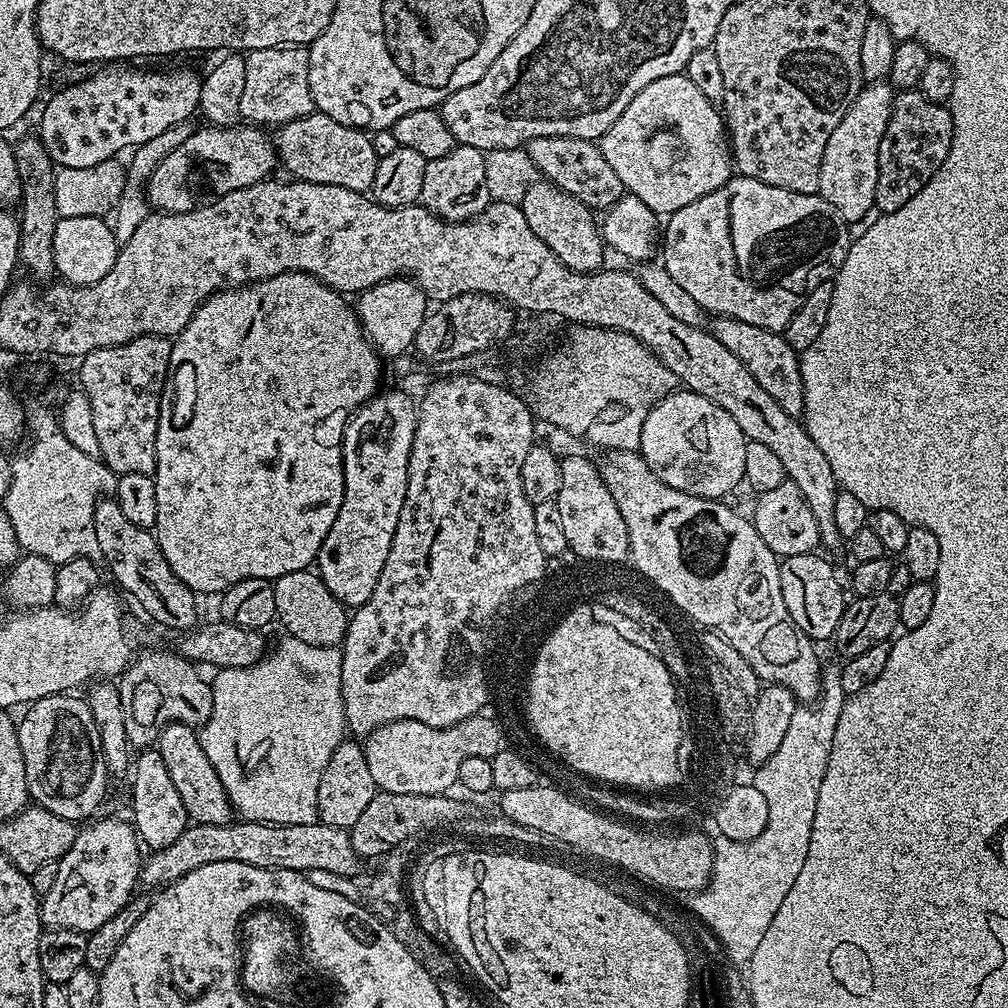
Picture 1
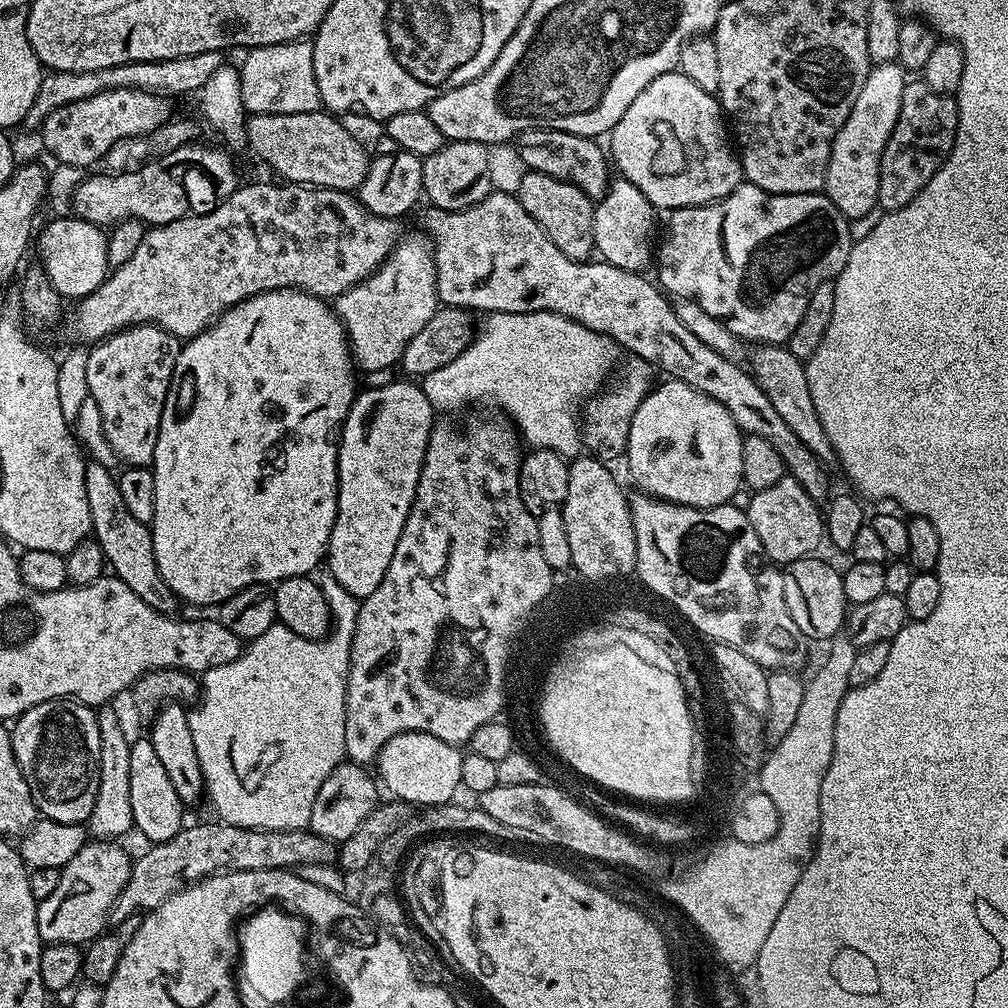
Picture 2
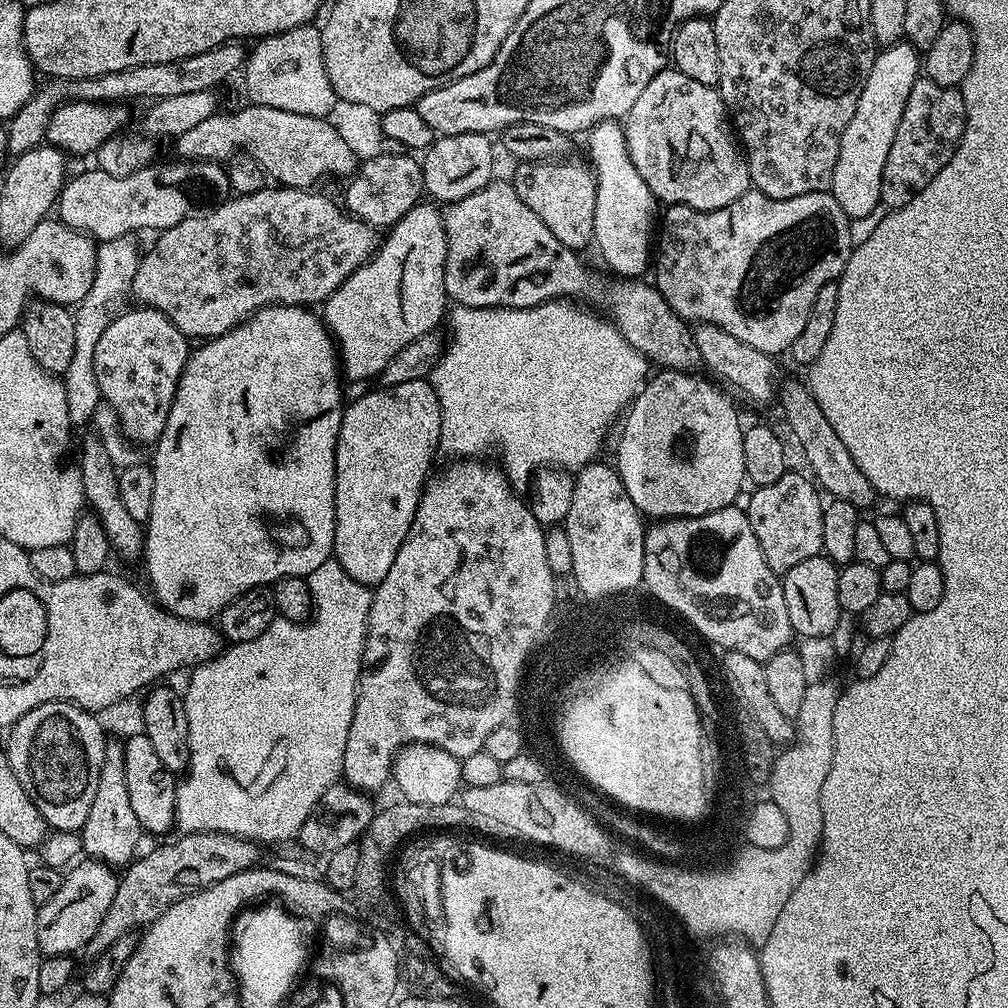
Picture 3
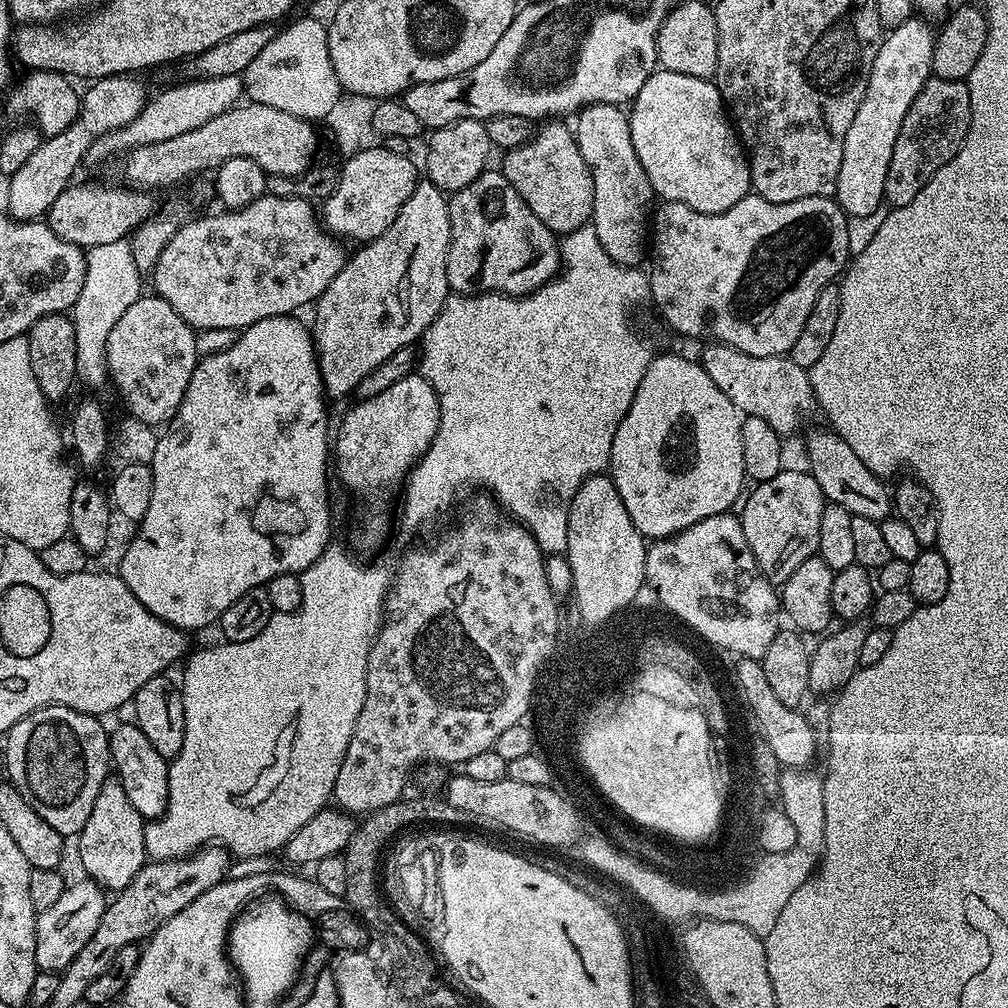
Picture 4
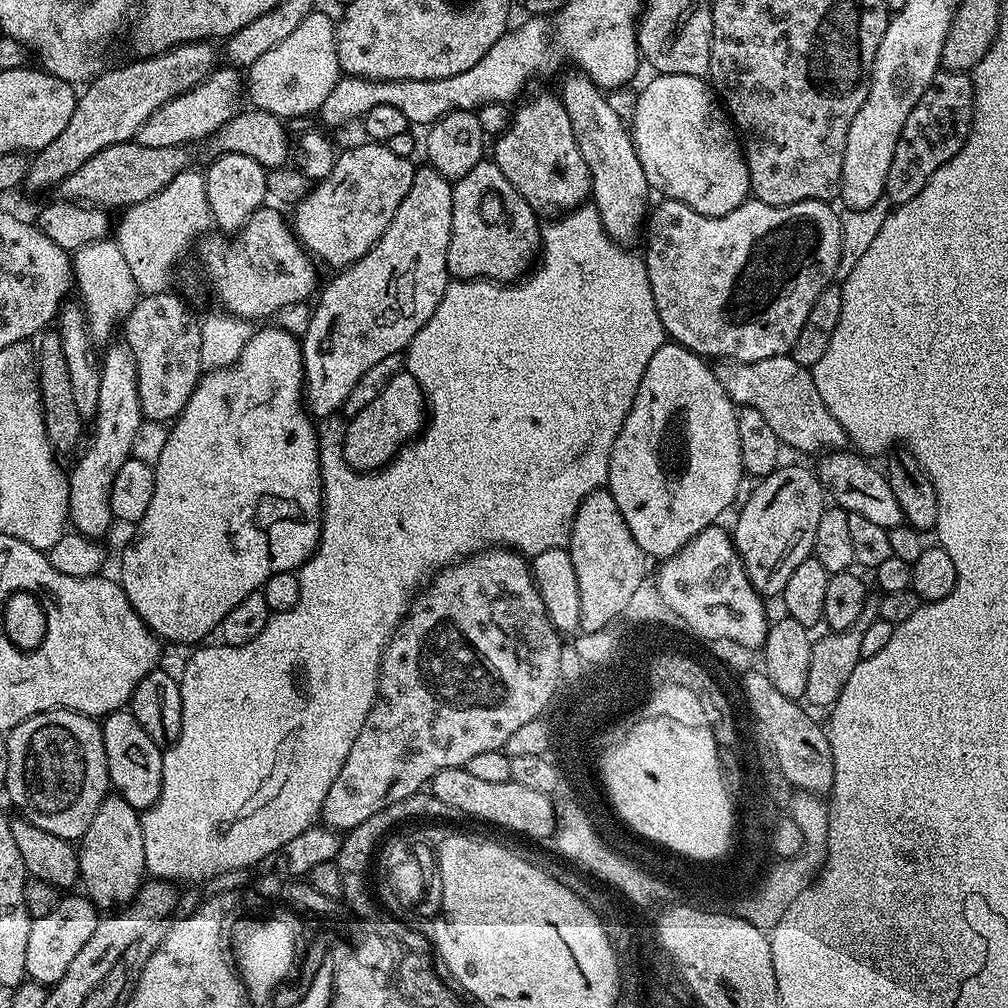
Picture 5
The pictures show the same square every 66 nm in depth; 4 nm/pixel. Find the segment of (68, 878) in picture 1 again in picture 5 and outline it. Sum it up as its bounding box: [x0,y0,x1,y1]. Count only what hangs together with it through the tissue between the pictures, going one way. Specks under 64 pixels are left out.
[26,894,98,986]

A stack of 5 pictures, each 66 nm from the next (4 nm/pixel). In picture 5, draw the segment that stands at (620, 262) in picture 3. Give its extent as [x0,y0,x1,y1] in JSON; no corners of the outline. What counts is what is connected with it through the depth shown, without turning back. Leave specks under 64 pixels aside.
[558,70,652,246]

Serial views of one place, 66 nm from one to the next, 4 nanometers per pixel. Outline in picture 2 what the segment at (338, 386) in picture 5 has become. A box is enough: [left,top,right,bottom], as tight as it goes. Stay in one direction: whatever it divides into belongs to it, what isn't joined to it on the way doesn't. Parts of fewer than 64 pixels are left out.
[335,232,436,372]

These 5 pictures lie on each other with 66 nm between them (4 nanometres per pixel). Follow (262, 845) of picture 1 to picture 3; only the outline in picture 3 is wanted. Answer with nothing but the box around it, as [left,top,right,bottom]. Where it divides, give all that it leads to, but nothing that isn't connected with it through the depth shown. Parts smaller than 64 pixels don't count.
[86,832,261,957]

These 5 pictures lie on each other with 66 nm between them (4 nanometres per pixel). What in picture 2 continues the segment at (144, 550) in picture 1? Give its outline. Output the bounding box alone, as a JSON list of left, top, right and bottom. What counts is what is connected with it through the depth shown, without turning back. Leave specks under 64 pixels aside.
[84,462,178,614]

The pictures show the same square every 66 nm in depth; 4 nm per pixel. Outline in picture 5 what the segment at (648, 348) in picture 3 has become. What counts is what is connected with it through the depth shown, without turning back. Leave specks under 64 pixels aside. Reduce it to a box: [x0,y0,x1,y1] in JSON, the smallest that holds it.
[448,158,542,282]

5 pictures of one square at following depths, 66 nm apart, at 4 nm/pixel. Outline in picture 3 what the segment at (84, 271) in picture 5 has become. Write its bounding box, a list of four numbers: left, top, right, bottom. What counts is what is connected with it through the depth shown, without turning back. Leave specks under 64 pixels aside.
[62,233,142,430]

